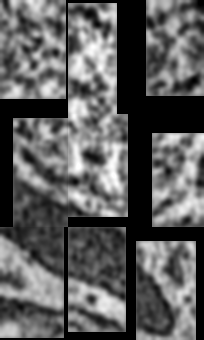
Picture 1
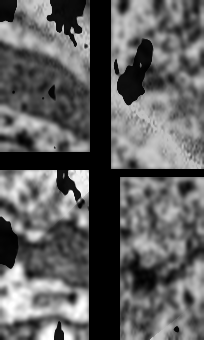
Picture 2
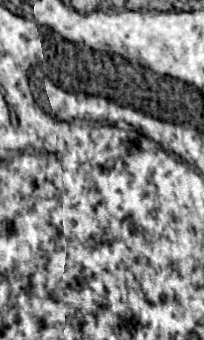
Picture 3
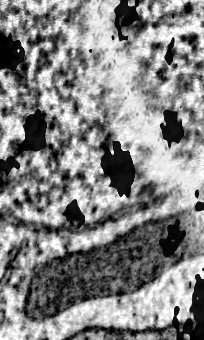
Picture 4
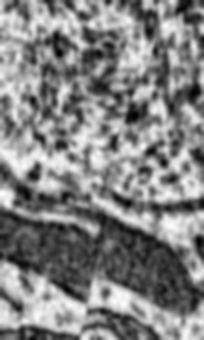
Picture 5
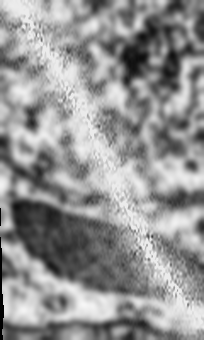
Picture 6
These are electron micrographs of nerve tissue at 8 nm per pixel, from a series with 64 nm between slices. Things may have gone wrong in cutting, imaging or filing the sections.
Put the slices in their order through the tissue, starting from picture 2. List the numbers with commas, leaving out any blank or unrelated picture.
2, 6, 1, 5, 4, 3

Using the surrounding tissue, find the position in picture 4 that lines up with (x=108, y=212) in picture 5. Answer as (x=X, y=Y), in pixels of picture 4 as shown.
(x=111, y=236)

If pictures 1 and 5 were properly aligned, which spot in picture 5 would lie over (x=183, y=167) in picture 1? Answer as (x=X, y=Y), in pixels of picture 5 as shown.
(x=179, y=151)

